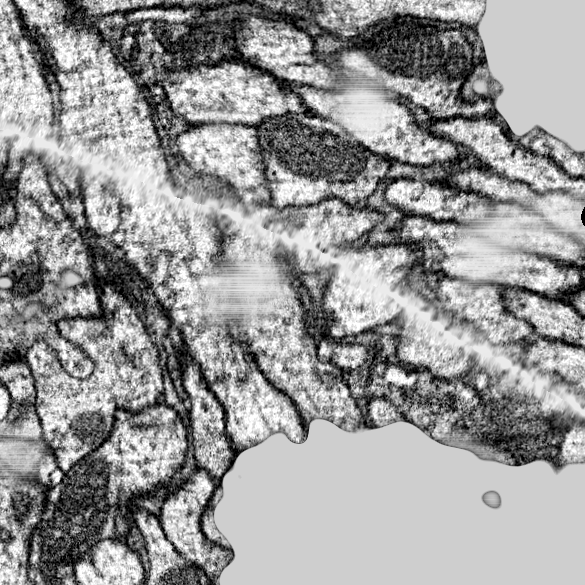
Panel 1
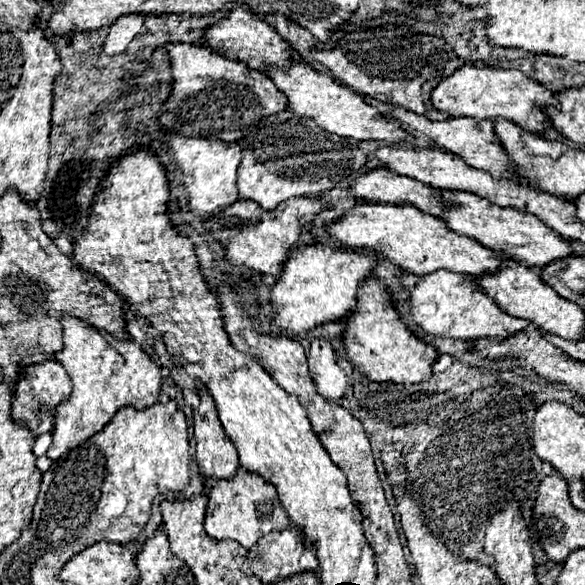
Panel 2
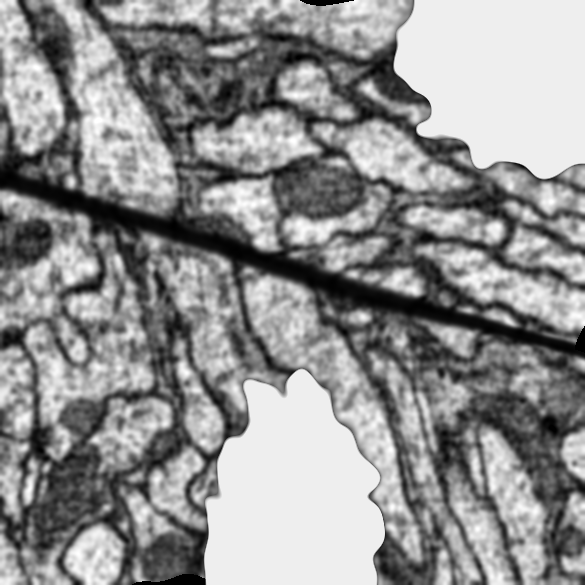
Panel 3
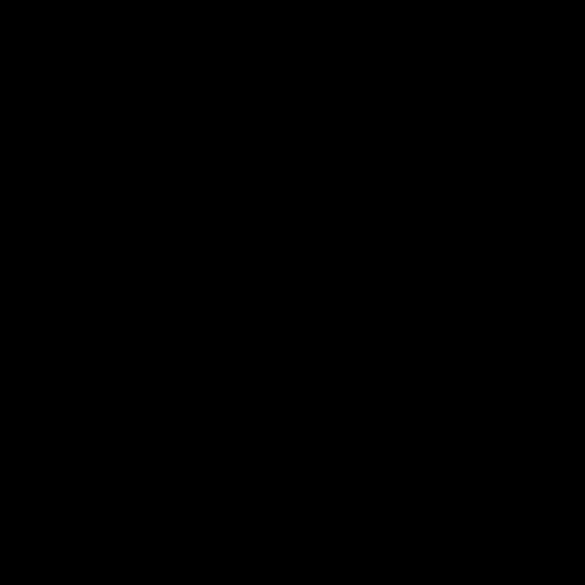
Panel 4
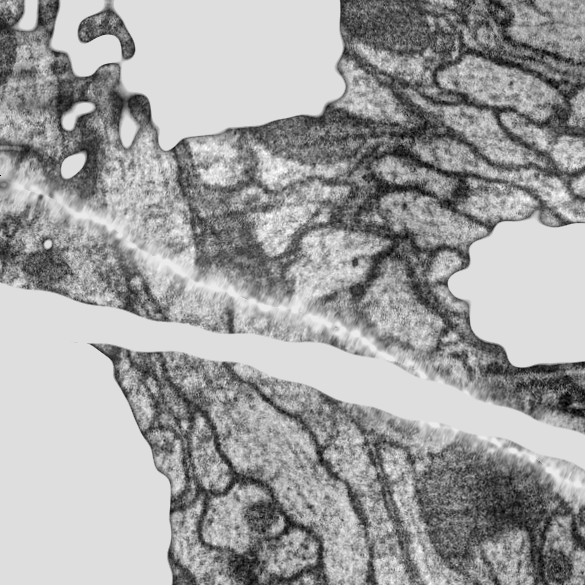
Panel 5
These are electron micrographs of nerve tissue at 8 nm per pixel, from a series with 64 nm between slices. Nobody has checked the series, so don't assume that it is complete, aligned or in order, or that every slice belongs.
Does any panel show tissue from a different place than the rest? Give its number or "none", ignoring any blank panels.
none

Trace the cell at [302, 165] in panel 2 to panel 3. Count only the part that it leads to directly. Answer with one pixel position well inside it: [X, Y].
[318, 201]

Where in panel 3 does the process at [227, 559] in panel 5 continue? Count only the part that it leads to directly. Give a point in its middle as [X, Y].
[168, 483]

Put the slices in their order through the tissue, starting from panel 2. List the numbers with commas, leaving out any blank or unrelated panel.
2, 5, 1, 3

